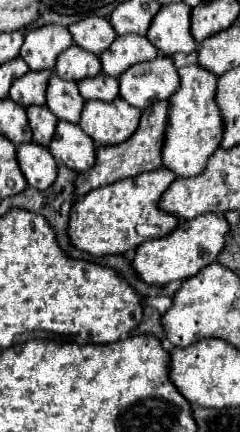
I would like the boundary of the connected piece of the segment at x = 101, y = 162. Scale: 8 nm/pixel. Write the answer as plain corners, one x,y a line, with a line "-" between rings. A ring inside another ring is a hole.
156,101
152,107
142,111
138,129
134,131
134,135
130,139
126,139
124,143
118,143
118,145
100,145
96,149
96,163
88,171
78,173
76,195
82,197
82,195
86,195
88,191
92,191
96,187
110,185
110,183
126,179
126,177
136,177
144,171
158,169
162,165
160,149
162,149
162,141
164,141
166,115
168,115
168,101

